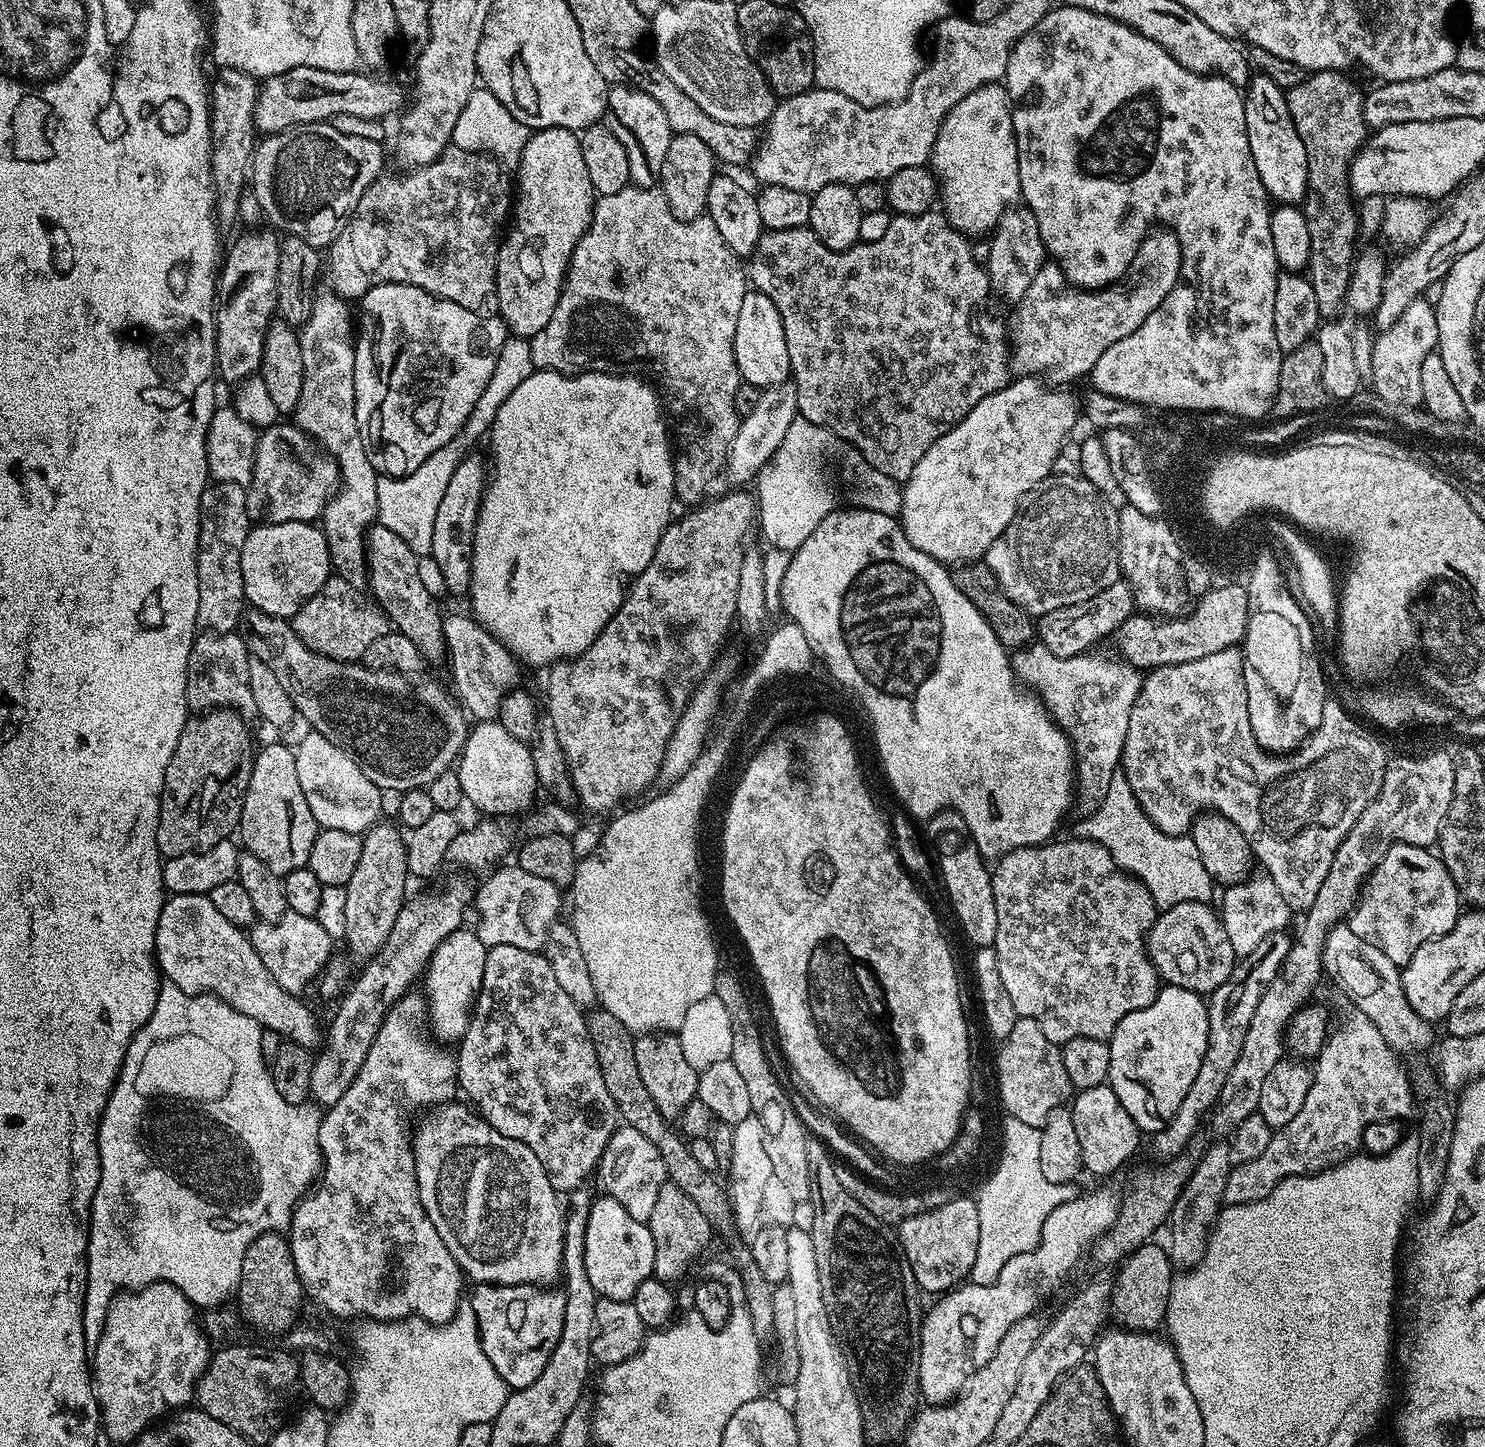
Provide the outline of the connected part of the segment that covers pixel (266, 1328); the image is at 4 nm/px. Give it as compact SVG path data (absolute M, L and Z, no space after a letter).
M284 1232L258 1234L258 1238L246 1246L246 1258L242 1258L239 1296L241 1314L264 1332L283 1333L301 1319L300 1307L306 1304L306 1297L294 1266L294 1254Z

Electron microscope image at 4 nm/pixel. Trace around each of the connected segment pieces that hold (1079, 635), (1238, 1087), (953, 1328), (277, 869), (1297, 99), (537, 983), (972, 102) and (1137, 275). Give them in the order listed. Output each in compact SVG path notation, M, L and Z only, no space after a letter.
M1115 580L1106 590L1094 594L1094 598L1086 598L1086 602L1074 602L1074 606L1062 606L1062 610L1050 610L1046 615L1039 617L1034 624L1034 632L1039 643L1050 650L1058 658L1083 656L1089 650L1095 649L1099 640L1104 641L1111 637L1126 618L1134 614L1132 588L1127 580Z
M1428 752L1425 756L1417 754L1414 757L1400 754L1397 760L1387 761L1378 794L1368 803L1366 810L1362 810L1358 822L1354 822L1338 846L1334 862L1330 862L1330 874L1326 874L1326 882L1322 882L1322 890L1318 890L1314 906L1310 906L1303 917L1305 920L1300 933L1294 936L1288 957L1284 959L1284 984L1270 983L1262 994L1262 1002L1258 1002L1258 1010L1254 1010L1254 1018L1250 1018L1250 1030L1246 1030L1238 1062L1234 1062L1226 1078L1226 1086L1222 1086L1222 1094L1218 1094L1216 1107L1210 1113L1212 1128L1220 1135L1217 1137L1231 1137L1246 1118L1258 1112L1258 1098L1262 1098L1266 1074L1270 1074L1282 1058L1292 1017L1313 999L1312 991L1316 983L1322 980L1320 955L1328 931L1352 911L1365 880L1376 869L1378 862L1382 862L1386 850L1390 850L1392 844L1428 848L1439 841L1440 828L1454 798L1452 762L1453 757L1444 752Z
M1108 1182L1101 1184L1104 1184L1101 1188L1092 1188L1089 1192L1081 1191L1072 1200L1062 1202L1062 1206L1050 1210L1042 1226L1042 1234L1036 1247L1031 1252L1024 1252L1020 1256L1010 1258L1010 1262L1002 1266L1002 1274L998 1274L994 1282L989 1284L961 1283L955 1290L941 1295L937 1299L940 1301L929 1312L927 1309L923 1313L920 1326L920 1362L918 1365L920 1386L918 1392L923 1399L925 1396L928 1404L947 1404L956 1395L962 1382L966 1382L966 1378L970 1378L970 1374L978 1370L978 1366L986 1366L986 1362L994 1358L994 1350L998 1350L998 1342L1002 1342L1006 1330L1010 1330L1010 1326L1014 1326L1014 1322L1022 1318L1036 1316L1039 1308L1059 1290L1060 1283L1079 1266L1080 1259L1083 1256L1085 1259L1093 1242L1103 1236L1110 1225L1115 1222L1122 1199L1121 1189L1111 1188Z
M268 744L261 752L259 749L252 761L250 782L242 802L239 843L262 858L262 862L266 862L266 866L270 866L270 870L282 878L290 874L290 870L307 865L310 846L314 846L317 831L314 814L298 782L295 751L284 744Z
M1320 71L1305 75L1302 82L1298 82L1298 86L1287 89L1286 95L1288 97L1288 105L1290 106L1290 118L1294 118L1294 130L1298 130L1298 138L1302 138L1302 146L1306 146L1306 154L1308 155L1308 191L1314 197L1317 196L1320 200L1312 200L1308 198L1303 201L1302 207L1304 209L1304 217L1306 218L1306 230L1310 230L1310 258L1308 259L1308 267L1306 269L1306 275L1310 286L1314 286L1314 298L1318 298L1318 310L1321 317L1324 318L1336 318L1340 312L1342 312L1342 305L1348 298L1348 283L1352 277L1351 267L1354 263L1354 251L1352 247L1355 246L1356 240L1356 208L1354 203L1354 197L1348 187L1348 171L1352 165L1352 159L1355 158L1356 152L1364 145L1365 140L1370 135L1370 129L1368 123L1364 121L1364 98L1365 93L1360 92L1360 88L1354 81L1348 77L1343 71Z
M509 944L488 950L472 1021L458 1048L460 1052L455 1057L459 1091L469 1096L467 1099L494 1130L534 1150L557 1193L575 1192L591 1172L593 1175L599 1169L608 1139L618 1127L617 1110L599 1070L585 1013L562 991L554 970L550 970L547 955L518 950L518 946Z
M1003 83L987 84L966 94L948 111L932 146L930 167L938 185L938 204L948 223L969 238L991 233L1002 213L1021 199L1018 146Z
M1156 226L1140 241L1138 250L1132 259L1132 265L1124 273L1122 279L1115 286L1105 286L1095 290L1078 288L1069 284L1055 262L1046 262L1034 274L1034 282L1026 286L1026 290L1018 298L1020 304L1016 308L1016 317L1010 320L1010 368L1016 374L1041 374L1048 372L1047 379L1056 384L1064 384L1066 380L1076 380L1079 376L1087 377L1092 367L1122 338L1134 334L1158 306L1174 290L1180 281L1180 267L1182 266L1182 250L1176 233L1170 228Z

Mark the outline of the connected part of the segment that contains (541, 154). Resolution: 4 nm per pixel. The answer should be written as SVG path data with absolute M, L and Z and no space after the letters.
M542 128L533 131L526 142L526 150L522 150L520 166L514 173L514 220L516 216L516 229L507 233L506 239L501 243L500 251L496 253L496 307L498 315L508 325L509 333L513 337L531 338L538 334L550 322L550 314L554 314L558 306L560 292L563 290L564 281L568 275L568 263L572 260L574 250L582 238L584 231L592 224L592 209L598 199L592 187L590 173L586 170L586 162L582 159L582 146L579 135L570 128Z

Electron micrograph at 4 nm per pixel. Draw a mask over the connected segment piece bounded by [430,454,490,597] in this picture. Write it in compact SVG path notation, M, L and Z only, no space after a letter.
M469 454L458 466L454 474L451 475L450 482L447 483L447 489L443 492L443 497L439 503L438 512L434 519L433 546L430 555L438 562L439 569L445 579L445 588L447 593L456 596L467 597L472 587L472 547L474 546L474 530L478 522L478 514L482 506L484 490L488 486L490 475L489 465L477 454Z

